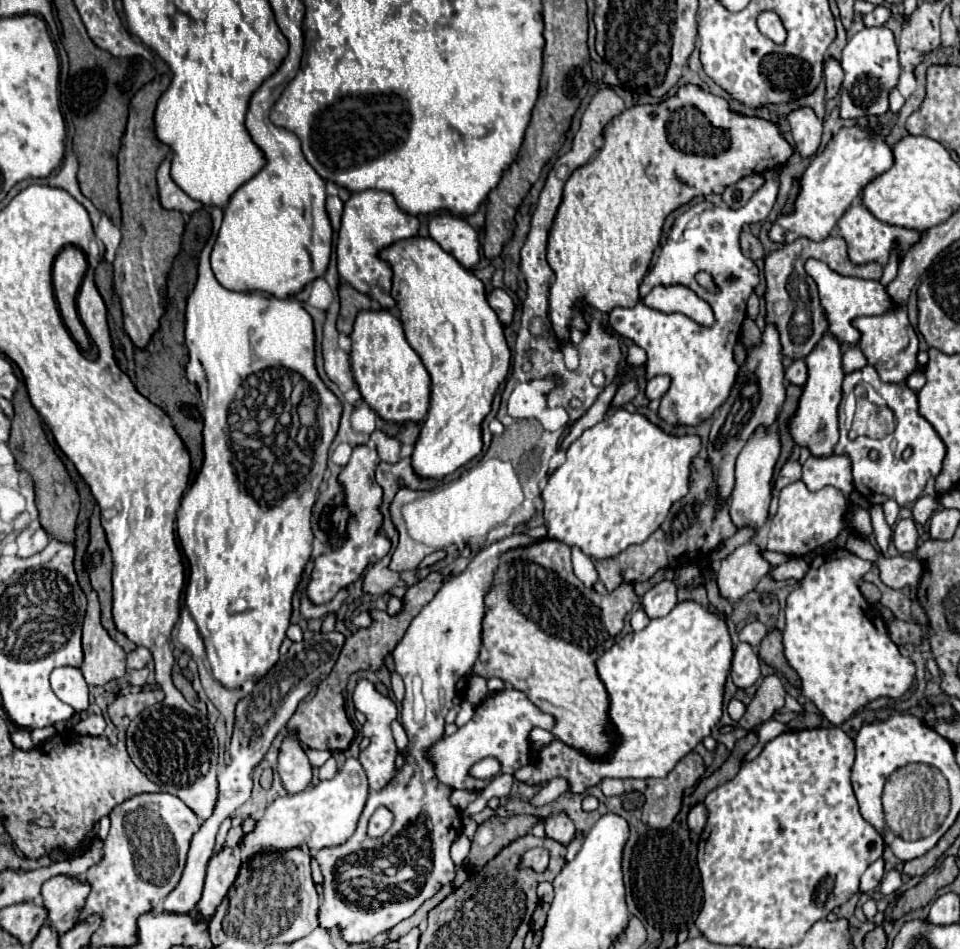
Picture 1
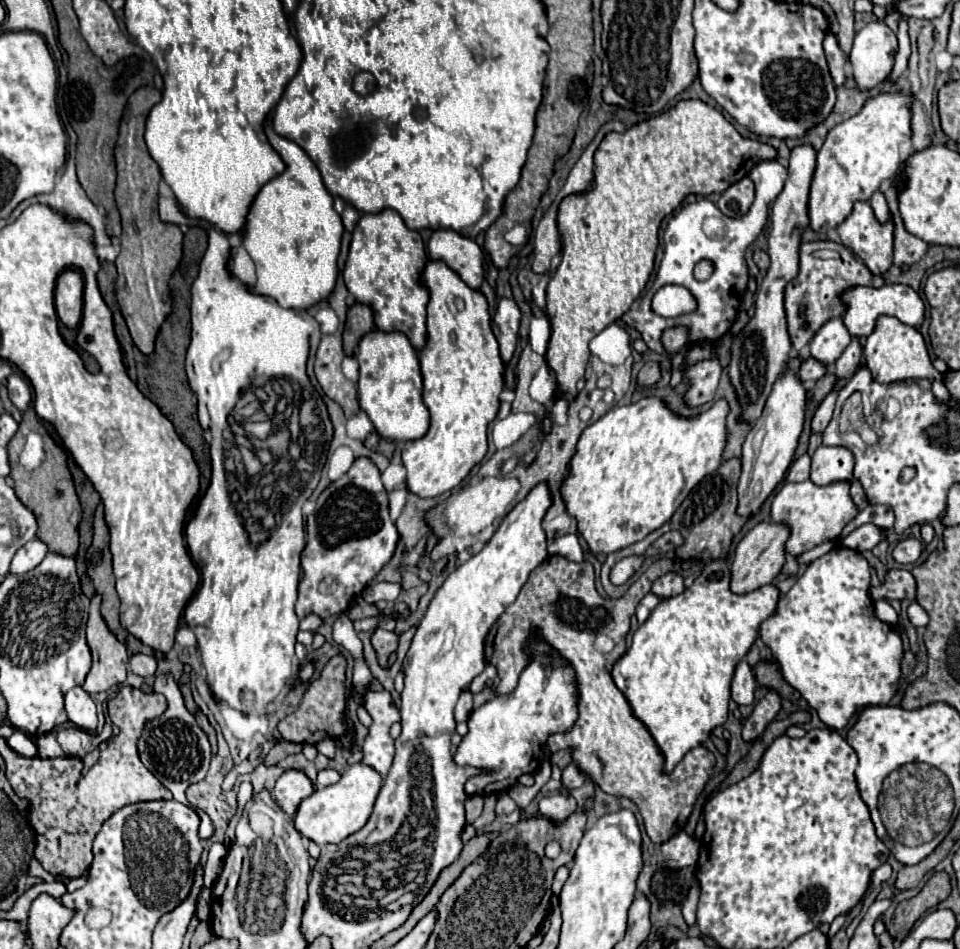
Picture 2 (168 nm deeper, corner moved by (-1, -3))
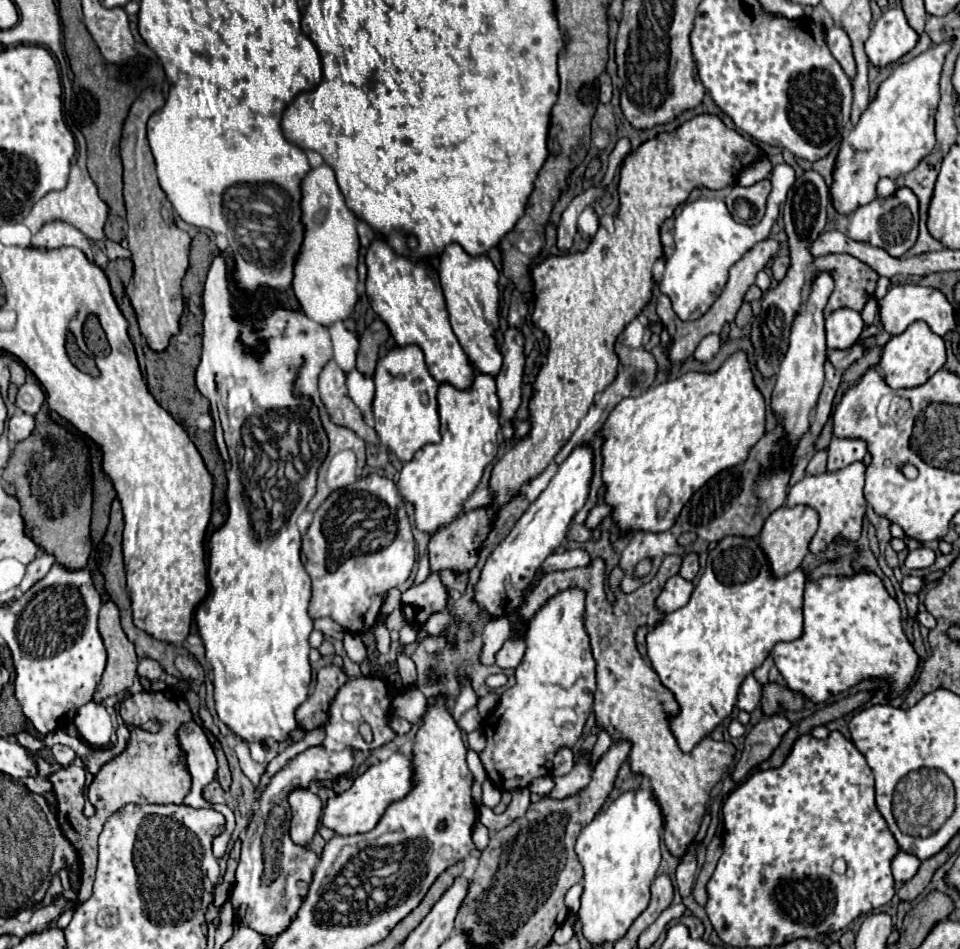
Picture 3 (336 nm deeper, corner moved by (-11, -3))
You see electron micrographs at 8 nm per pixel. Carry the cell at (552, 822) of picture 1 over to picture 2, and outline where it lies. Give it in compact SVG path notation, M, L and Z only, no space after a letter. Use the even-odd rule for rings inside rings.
M566 791L540 799L540 813L556 823L562 823L574 811L576 811L576 799Z

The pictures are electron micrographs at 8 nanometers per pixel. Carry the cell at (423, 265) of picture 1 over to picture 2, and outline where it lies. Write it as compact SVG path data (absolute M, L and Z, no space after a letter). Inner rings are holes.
M428 261L422 279L430 289L428 345L420 351L424 405L430 411L430 429L422 439L404 443L402 465L406 467L406 487L410 493L438 497L458 487L470 469L484 459L488 451L488 423L498 413L498 397L504 389L504 365L498 357L498 343L490 327L484 295L470 289L442 261ZM456 297L464 301L464 311L456 309ZM452 333L456 333L456 341L452 341Z

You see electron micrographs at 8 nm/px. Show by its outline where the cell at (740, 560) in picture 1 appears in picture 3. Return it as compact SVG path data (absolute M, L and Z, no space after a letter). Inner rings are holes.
M804 505L780 507L764 521L764 527L760 531L760 549L764 549L764 555L768 557L768 565L774 577L784 577L800 567L816 529L818 529L818 513Z

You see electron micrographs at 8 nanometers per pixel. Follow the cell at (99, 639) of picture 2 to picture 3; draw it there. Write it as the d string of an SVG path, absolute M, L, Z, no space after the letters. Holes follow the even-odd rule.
M114 601L102 603L98 631L102 635L106 651L108 651L108 665L106 665L102 681L94 693L94 701L102 703L104 699L118 695L120 691L132 687L138 661L136 661L136 653L134 653L134 643L128 641L124 629L120 627L118 607L114 605Z

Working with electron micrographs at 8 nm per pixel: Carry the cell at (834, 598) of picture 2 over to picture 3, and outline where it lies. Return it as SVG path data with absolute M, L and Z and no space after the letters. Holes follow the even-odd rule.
M858 571L852 577L826 575L806 583L804 631L794 641L776 643L772 649L772 657L786 685L794 691L800 691L804 697L808 697L814 703L824 703L828 697L854 687L862 679L886 681L890 685L888 699L894 699L910 685L918 667L918 655L902 631L900 607L888 595L882 579L872 571Z

